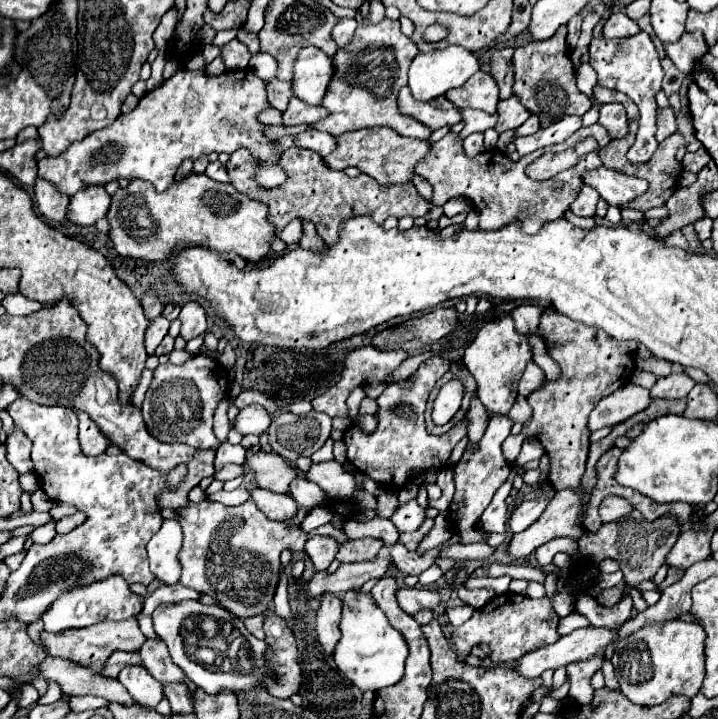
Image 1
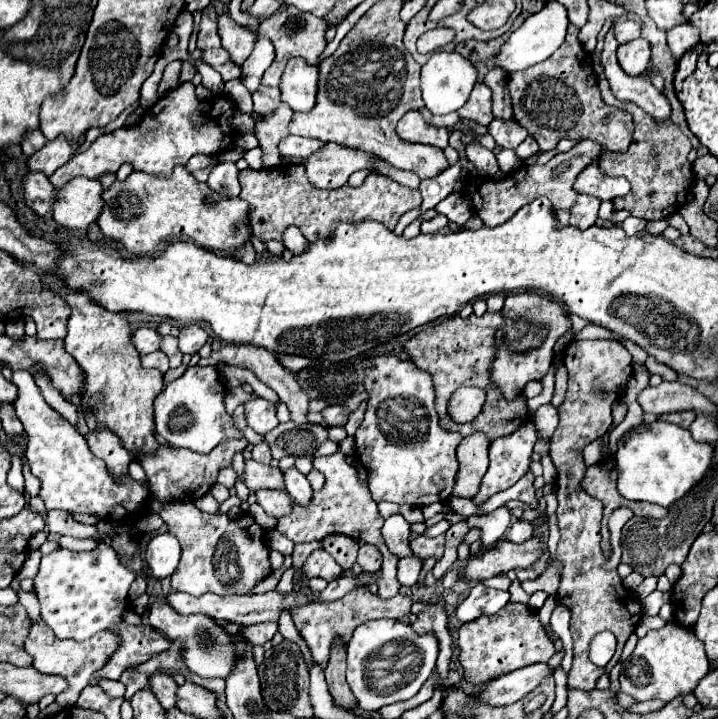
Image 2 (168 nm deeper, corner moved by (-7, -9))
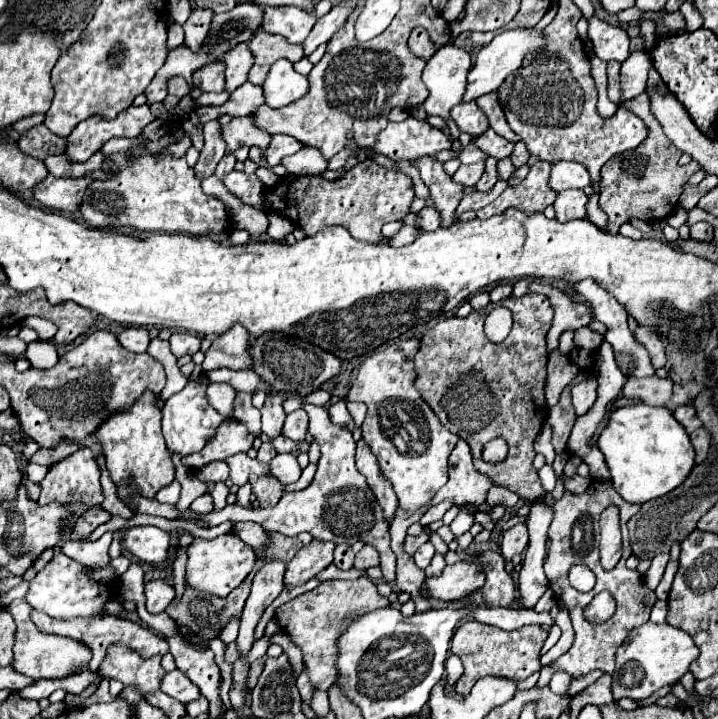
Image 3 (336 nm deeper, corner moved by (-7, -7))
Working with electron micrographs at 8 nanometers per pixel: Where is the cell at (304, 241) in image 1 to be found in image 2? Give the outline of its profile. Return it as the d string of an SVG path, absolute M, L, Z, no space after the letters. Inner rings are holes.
M289 226L289 228L285 230L281 242L283 242L285 248L291 250L293 254L303 254L303 252L307 250L307 244L309 244L309 240L301 234L301 230L299 230L297 226Z

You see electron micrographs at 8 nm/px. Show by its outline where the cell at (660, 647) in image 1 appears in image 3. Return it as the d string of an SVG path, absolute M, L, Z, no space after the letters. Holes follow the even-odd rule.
M645 622L643 626L631 630L631 634L617 648L611 692L617 702L621 698L633 698L633 700L649 698L655 690L667 684L675 684L685 672L689 672L689 664L697 656L699 656L697 646L683 630L673 628L669 624Z

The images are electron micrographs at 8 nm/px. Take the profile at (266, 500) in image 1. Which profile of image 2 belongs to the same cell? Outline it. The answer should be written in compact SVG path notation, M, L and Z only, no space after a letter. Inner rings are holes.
M257 490L255 498L257 504L261 504L263 510L273 518L283 518L293 508L291 498L283 490Z

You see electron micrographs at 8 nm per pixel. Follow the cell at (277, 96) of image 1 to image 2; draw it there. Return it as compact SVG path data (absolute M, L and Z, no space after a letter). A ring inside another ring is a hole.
M259 86L259 88L253 92L253 110L255 110L255 112L259 112L259 114L273 112L279 104L281 104L279 88Z

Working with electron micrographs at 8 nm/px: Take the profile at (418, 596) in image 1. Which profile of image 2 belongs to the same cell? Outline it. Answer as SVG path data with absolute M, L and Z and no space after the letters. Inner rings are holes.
M355 588L351 590L347 596L335 600L335 602L319 602L319 600L313 600L301 608L297 608L293 612L293 622L299 630L299 634L305 638L311 654L313 654L313 660L317 664L321 664L325 668L327 664L327 658L329 658L329 646L333 644L333 636L341 636L345 642L351 638L353 630L367 622L367 620L373 620L373 618L393 618L393 620L401 620L401 618L407 618L411 614L411 598L409 596L403 596L403 594L397 594L389 600L383 600L375 594L369 592L369 588Z

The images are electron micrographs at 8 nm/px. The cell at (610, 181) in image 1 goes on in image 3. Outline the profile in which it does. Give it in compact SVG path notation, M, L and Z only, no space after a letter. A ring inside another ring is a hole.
M555 162L551 168L549 186L555 192L563 192L569 188L587 188L591 184L591 178L587 174L587 168L579 162Z

